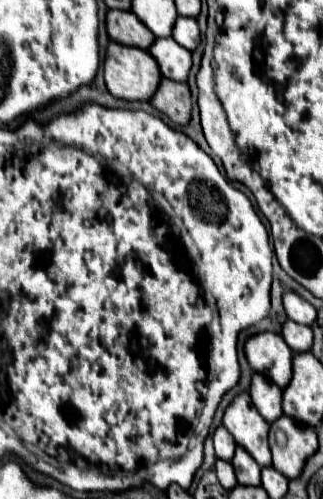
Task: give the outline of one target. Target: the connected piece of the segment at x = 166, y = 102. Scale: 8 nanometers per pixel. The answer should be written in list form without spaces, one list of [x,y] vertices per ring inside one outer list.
[[[161,79],[149,103],[161,113],[165,113],[173,123],[187,125],[189,115],[191,115],[191,93],[189,93],[187,83],[175,83],[171,79]]]

